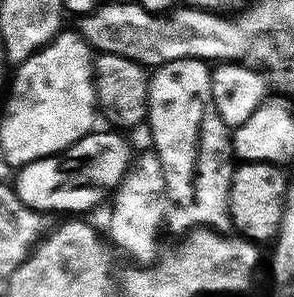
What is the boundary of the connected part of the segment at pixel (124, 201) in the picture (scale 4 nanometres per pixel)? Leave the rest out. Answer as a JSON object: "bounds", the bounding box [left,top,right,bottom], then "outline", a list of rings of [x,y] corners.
{"bounds":[109,149,168,264],"outline":[[[146,149],[139,159],[137,156],[131,162],[126,175],[112,192],[113,199],[114,204],[110,207],[109,242],[127,251],[132,258],[139,259],[139,264],[149,264],[159,254],[158,230],[162,227],[162,218],[168,215],[164,169],[160,165],[160,157],[153,149]]]}

